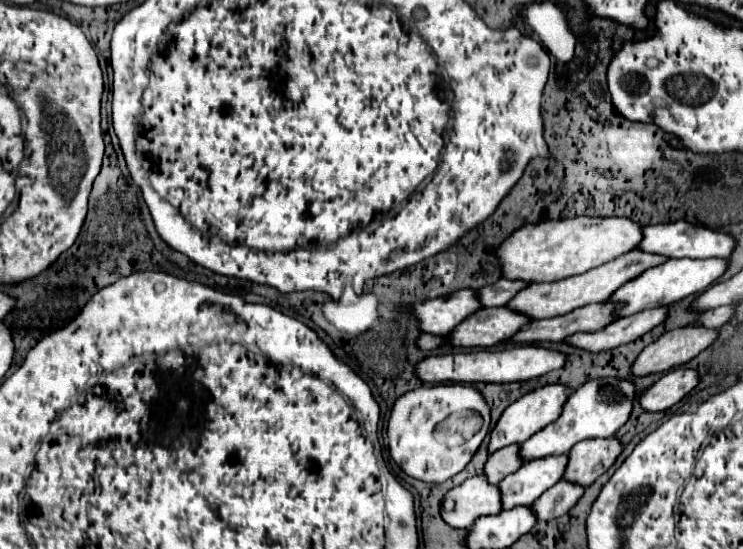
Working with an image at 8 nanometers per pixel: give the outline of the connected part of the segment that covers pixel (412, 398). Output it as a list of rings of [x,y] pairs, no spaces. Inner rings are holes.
[[[462,383],[422,385],[396,399],[388,421],[388,447],[390,447],[392,459],[406,475],[420,479],[424,483],[444,483],[446,479],[454,477],[470,463],[480,443],[484,441],[488,427],[490,427],[490,407],[486,403],[486,397],[474,385],[468,385],[468,383],[466,385]],[[456,409],[480,409],[484,425],[470,441],[454,443],[454,447],[450,447],[438,441],[438,433],[434,433],[434,429],[440,421],[444,421]]]

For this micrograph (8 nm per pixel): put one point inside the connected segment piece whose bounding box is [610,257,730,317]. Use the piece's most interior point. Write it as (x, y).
(678, 278)

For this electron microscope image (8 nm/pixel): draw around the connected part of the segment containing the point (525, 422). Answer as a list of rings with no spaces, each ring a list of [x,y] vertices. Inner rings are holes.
[[[552,383],[552,385],[544,385],[544,387],[538,387],[530,393],[526,393],[524,397],[520,397],[518,401],[514,401],[500,417],[498,425],[494,427],[494,431],[490,433],[490,447],[488,451],[494,453],[496,449],[502,449],[506,445],[512,445],[512,443],[522,443],[526,441],[532,433],[544,429],[548,423],[556,421],[564,409],[564,403],[568,401],[568,391],[570,387],[568,385],[562,385],[562,383]]]

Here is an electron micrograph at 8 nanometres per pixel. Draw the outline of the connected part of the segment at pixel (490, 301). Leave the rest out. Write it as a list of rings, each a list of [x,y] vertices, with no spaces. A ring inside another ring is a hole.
[[[500,279],[494,285],[486,285],[480,289],[480,301],[484,301],[484,307],[496,307],[506,305],[512,297],[516,297],[518,291],[526,289],[530,283],[520,279]]]

